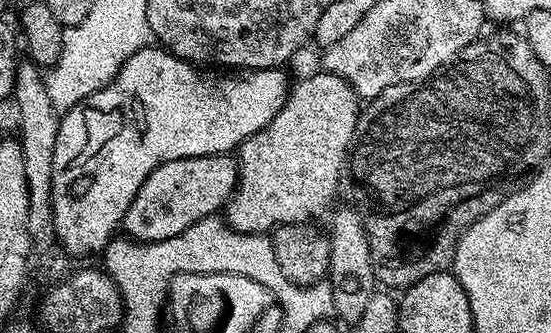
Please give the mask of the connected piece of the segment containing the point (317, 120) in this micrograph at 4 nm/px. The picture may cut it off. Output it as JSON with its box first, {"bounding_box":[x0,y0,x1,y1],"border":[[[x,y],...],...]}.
{"bounding_box":[225,71,361,235],"border":[[[326,71],[318,72],[296,85],[294,82],[281,111],[273,115],[264,129],[257,131],[252,137],[246,137],[239,146],[238,181],[225,206],[226,224],[235,231],[267,235],[280,225],[314,222],[314,217],[321,216],[323,212],[326,214],[332,208],[331,200],[339,189],[339,176],[345,173],[349,150],[356,140],[355,128],[359,125],[359,113],[361,117],[361,101],[348,81]]]}

